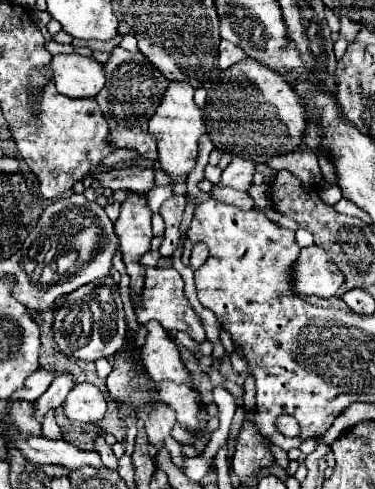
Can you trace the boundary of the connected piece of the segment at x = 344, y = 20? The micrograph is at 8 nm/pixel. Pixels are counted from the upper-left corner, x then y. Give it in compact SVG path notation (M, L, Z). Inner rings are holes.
M342 16L342 18L340 18L340 24L342 24L340 34L344 36L344 40L346 40L348 44L352 44L354 38L356 38L356 34L358 34L358 26L356 26L348 16Z

